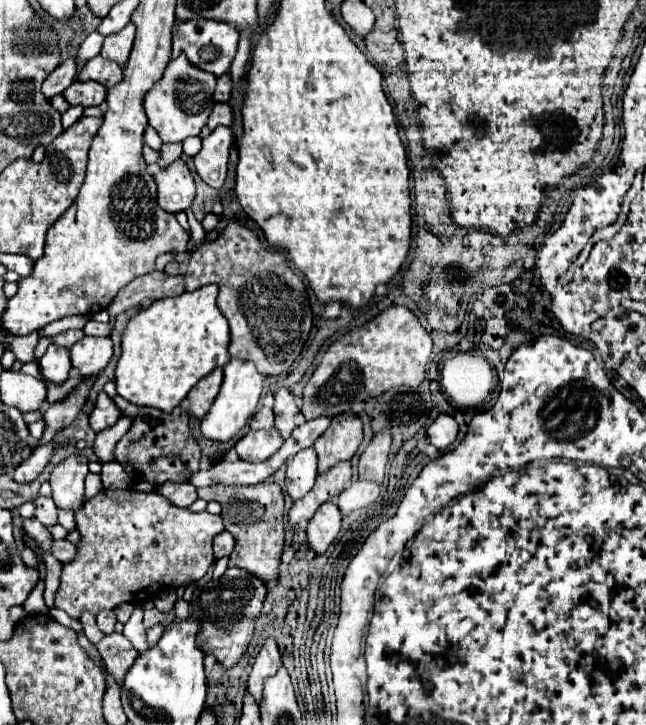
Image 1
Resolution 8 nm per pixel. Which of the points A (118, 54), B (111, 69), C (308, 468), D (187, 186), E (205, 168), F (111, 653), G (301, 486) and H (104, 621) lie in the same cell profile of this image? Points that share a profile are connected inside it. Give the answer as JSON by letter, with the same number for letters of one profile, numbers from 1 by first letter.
{"A":1,"B":2,"C":3,"D":4,"E":5,"F":6,"G":3,"H":7}

